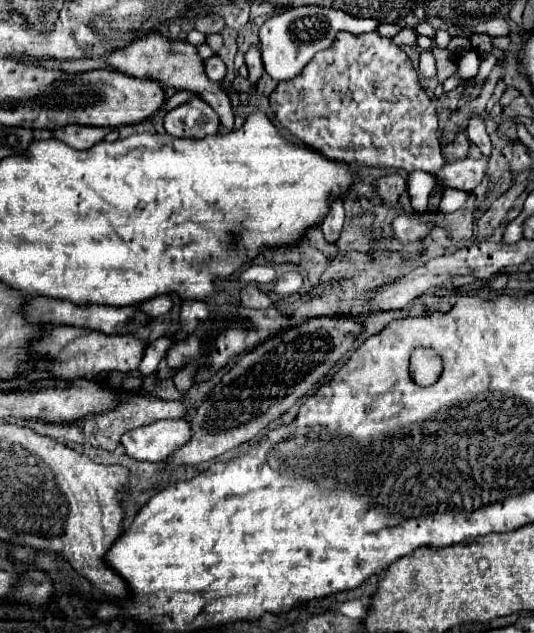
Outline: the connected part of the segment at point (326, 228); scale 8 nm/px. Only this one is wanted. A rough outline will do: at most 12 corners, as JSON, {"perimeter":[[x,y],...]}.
{"perimeter":[[343,202],[331,204],[321,224],[329,244],[337,244],[343,232]]}

